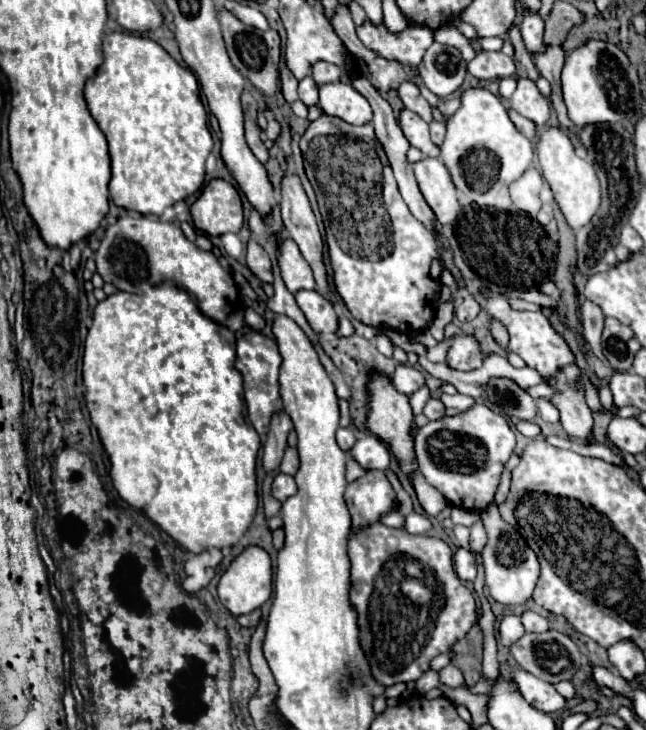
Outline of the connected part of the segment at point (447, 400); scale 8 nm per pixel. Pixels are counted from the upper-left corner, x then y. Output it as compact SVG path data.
M441 394L441 402L445 404L445 408L457 408L459 412L465 412L467 408L471 408L475 404L475 400L471 396L463 396L463 394Z

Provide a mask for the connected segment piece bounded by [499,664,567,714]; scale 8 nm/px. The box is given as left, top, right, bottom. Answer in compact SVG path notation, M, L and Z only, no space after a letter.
M501 664L501 674L515 680L519 686L519 692L523 694L523 698L537 710L545 712L545 714L553 714L553 712L561 712L567 708L567 700L547 682L535 678L533 674L525 672L525 670L513 670L505 664Z

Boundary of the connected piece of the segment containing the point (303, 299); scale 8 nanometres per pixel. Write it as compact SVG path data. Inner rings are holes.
M301 290L295 292L295 300L297 306L303 310L309 326L317 334L327 334L337 330L337 314L333 310L333 304L325 300L321 294L317 294L315 290Z

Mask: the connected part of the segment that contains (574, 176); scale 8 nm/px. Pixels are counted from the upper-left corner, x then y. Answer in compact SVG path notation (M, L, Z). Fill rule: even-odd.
M547 128L541 134L539 164L543 168L543 176L549 182L567 224L573 230L589 224L589 220L597 214L597 208L601 204L601 190L599 190L599 180L597 180L593 164L575 156L571 140L559 128Z

